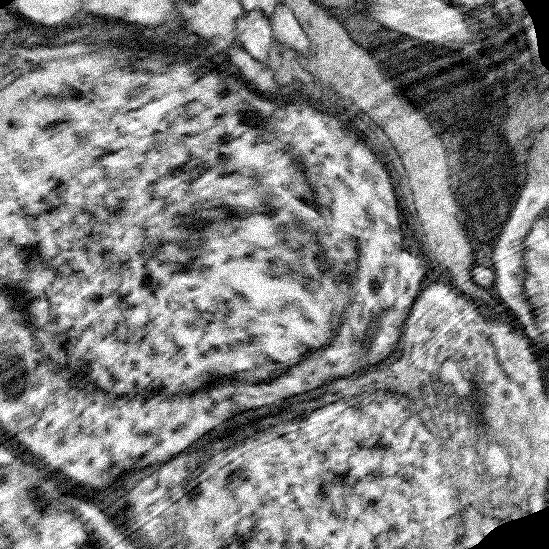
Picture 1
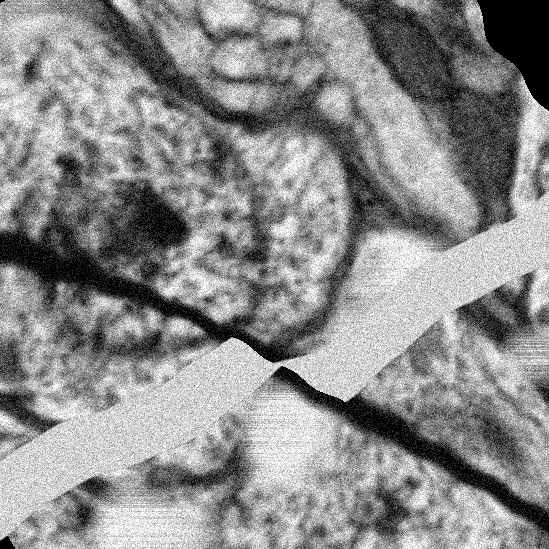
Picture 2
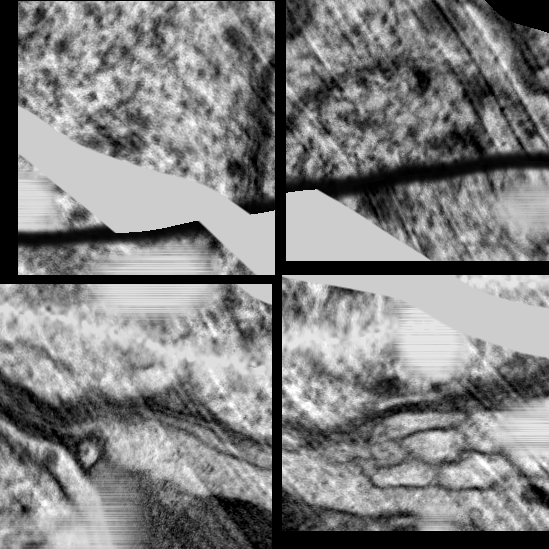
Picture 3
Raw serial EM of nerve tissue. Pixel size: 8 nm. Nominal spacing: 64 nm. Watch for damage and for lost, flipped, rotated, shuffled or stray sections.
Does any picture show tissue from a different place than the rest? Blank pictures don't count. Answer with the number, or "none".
none

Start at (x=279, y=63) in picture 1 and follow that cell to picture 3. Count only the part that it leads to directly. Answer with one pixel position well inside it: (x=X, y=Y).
(x=386, y=452)

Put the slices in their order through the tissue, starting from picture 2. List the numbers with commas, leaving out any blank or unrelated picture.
2, 3, 1

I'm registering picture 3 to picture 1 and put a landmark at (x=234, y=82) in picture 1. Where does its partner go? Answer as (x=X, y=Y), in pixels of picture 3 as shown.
(x=435, y=400)

